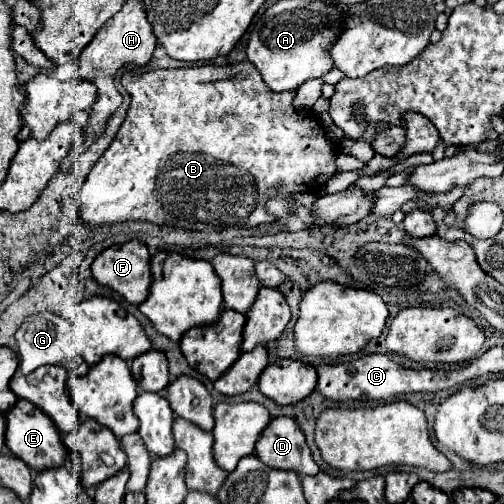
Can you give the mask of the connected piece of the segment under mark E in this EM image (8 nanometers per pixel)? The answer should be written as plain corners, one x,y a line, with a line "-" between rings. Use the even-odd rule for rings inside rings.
18,400
6,414
6,446
14,456
24,460
32,470
64,466
68,454
68,448
64,448
64,442
54,422
28,400

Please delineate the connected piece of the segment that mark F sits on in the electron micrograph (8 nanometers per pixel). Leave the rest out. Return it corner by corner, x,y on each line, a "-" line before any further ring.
130,240
118,246
110,246
106,248
94,262
92,262
92,278
98,284
110,286
112,290
116,290
118,294
122,294
130,304
142,304
144,298
148,296
148,288
150,288
150,254
144,242
140,240

